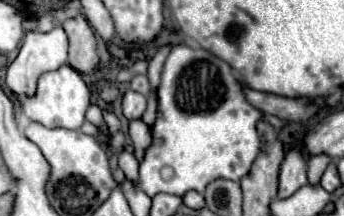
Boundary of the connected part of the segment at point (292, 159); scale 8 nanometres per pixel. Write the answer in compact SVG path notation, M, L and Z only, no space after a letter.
M297 149L289 151L285 161L281 163L279 173L279 199L291 197L297 189L307 185L307 161L305 155Z

